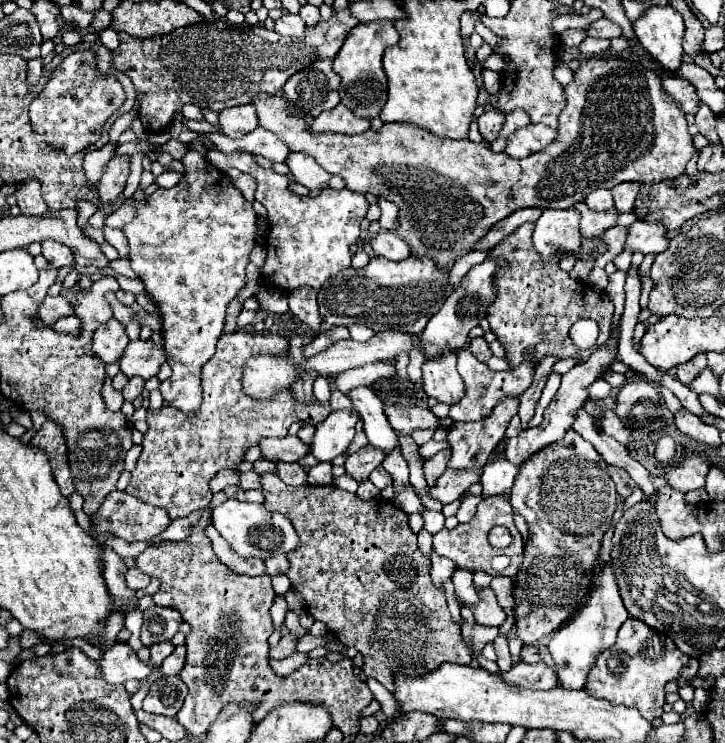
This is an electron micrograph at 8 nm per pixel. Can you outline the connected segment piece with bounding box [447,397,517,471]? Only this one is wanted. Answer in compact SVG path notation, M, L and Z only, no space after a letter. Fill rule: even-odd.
M509 397L509 401L501 401L493 413L481 421L475 423L453 423L449 433L447 433L447 443L451 449L451 459L447 463L447 469L455 471L483 471L489 455L493 453L495 445L505 437L505 429L511 421L511 417L517 415L517 401Z

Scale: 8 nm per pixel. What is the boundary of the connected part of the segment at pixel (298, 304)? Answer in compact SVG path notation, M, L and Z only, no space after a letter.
M297 289L289 293L289 309L301 321L305 321L315 333L321 329L321 316L317 303L317 293L309 293L309 289Z

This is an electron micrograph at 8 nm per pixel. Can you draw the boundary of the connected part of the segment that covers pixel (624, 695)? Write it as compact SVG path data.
M627 619L619 629L613 649L601 653L601 657L589 671L585 691L597 699L607 699L611 705L637 707L647 721L653 721L663 713L665 685L673 679L679 679L681 669L685 669L687 665L689 657L681 653L665 633L657 633L655 629L651 629L649 633L647 625Z

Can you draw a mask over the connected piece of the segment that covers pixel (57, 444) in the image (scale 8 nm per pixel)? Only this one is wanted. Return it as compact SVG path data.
M45 421L29 445L41 449L49 457L49 463L53 467L53 475L55 475L55 481L57 481L61 493L65 497L73 495L75 485L73 485L71 471L69 471L67 457L65 457L65 439L63 439L61 427L53 425L53 421Z

